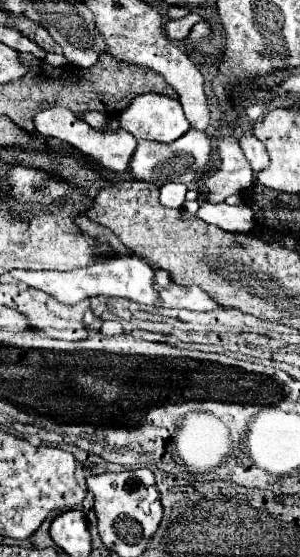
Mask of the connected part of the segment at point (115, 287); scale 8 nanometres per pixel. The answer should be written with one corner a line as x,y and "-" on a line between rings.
115,257
105,263
95,263
73,271
45,271
45,287
41,287
41,283
29,283
29,285
55,297
65,305
75,305
83,299
97,297
97,295
121,297
121,299
129,299
145,305
157,305
159,301
159,293
155,289
155,273
147,263
143,263
137,257

